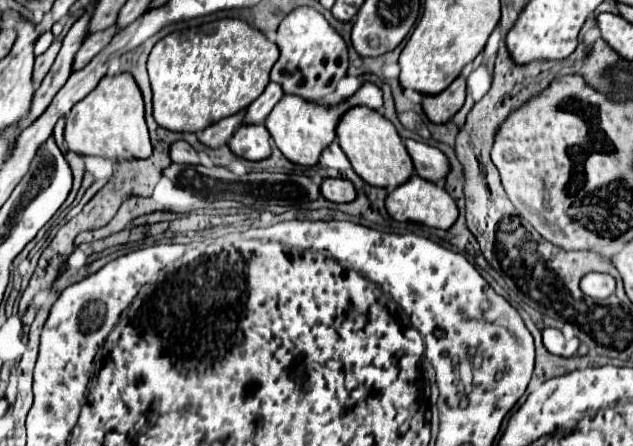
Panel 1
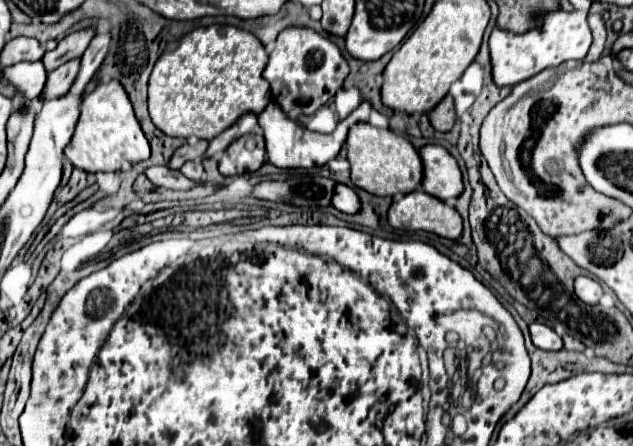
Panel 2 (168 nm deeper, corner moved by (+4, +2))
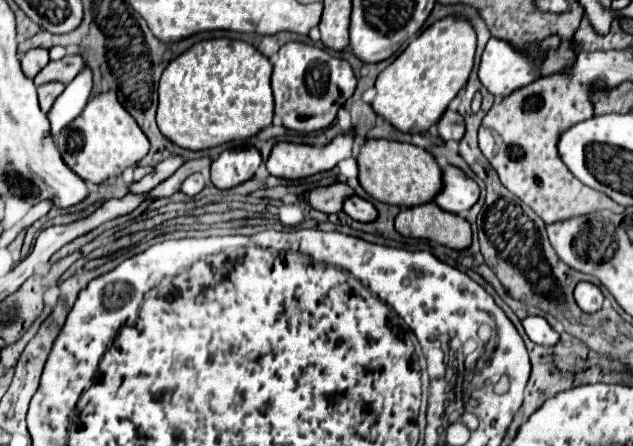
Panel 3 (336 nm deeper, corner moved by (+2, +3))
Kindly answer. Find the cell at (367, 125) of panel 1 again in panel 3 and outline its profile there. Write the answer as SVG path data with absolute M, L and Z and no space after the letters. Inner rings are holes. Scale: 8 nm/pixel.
M371 138L359 146L357 154L359 164L359 184L367 194L375 200L395 206L417 206L435 198L441 190L441 168L435 158L419 146L397 142L397 140L383 140Z

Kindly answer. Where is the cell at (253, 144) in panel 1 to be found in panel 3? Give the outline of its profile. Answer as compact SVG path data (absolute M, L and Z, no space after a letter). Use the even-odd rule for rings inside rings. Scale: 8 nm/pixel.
M251 144L225 150L211 164L211 182L221 190L233 188L233 186L253 178L259 164L261 164L261 154Z

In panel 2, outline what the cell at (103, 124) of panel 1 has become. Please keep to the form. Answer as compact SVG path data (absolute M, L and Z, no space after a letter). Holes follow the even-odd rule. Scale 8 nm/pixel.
M109 81L105 85L97 85L95 91L85 95L81 103L81 115L75 127L75 133L65 147L67 159L87 173L99 171L119 171L123 161L139 163L149 159L149 143L143 135L139 121L133 113L131 101L125 95L125 89L117 81Z

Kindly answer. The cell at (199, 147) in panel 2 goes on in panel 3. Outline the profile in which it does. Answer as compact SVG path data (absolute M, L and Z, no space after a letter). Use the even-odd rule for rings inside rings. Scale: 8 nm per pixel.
M169 156L167 160L159 162L159 164L153 168L153 172L151 172L149 176L145 176L145 178L139 180L139 182L133 182L131 188L129 188L129 192L135 192L135 194L149 192L149 190L155 188L159 182L167 180L181 164L183 164L183 156Z

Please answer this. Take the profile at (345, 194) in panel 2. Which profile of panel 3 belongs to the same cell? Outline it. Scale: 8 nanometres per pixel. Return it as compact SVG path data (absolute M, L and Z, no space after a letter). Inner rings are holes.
M349 196L343 202L343 210L345 210L345 214L349 214L357 222L371 222L377 218L375 206L371 202L359 198L359 196Z

